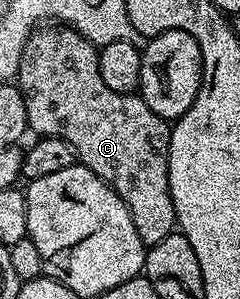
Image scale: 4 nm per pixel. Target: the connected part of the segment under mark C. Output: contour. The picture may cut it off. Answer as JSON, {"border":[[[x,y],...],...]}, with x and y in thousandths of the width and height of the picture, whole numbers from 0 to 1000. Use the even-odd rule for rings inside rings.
{"border":[[[192,77],[129,107],[83,184],[67,261],[75,301],[100,331],[108,415],[138,441],[146,431],[158,458],[229,458],[279,472],[321,548],[367,559],[367,572],[471,625],[517,692],[533,692],[567,786],[583,786],[592,816],[621,826],[667,813],[667,799],[700,799],[700,786],[729,776],[742,746],[700,585],[717,418],[650,385],[650,371],[633,371],[633,358],[600,344],[592,321],[467,304],[467,291],[450,291],[433,264],[417,264],[408,171],[413,154],[288,84]]]}

